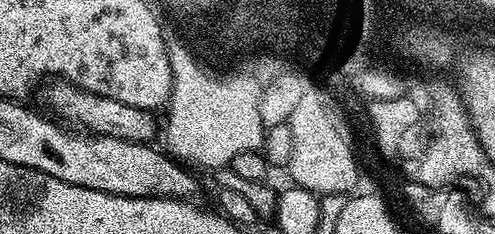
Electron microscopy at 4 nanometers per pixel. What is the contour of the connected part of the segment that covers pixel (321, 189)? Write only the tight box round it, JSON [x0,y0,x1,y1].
[286,86,362,197]

